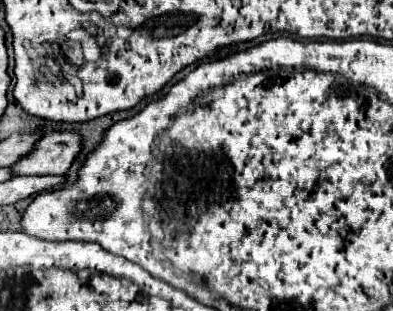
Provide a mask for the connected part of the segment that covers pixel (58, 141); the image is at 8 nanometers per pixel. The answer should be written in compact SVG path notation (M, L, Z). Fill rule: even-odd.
M52 133L42 137L32 155L12 165L16 175L66 175L82 151L82 135Z

